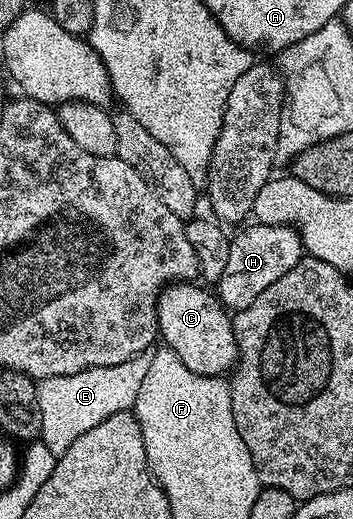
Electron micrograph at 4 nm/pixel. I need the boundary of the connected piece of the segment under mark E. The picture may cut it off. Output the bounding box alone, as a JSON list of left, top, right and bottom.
[38,350,151,456]

